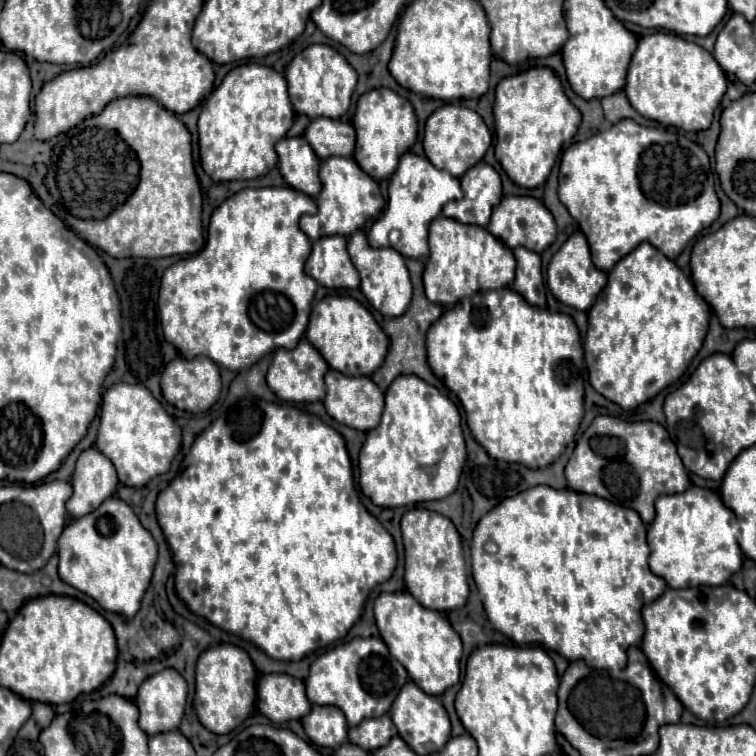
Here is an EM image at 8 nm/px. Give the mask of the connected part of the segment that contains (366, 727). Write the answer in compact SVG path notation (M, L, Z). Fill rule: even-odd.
M383 714L379 718L367 718L359 726L349 728L349 742L361 746L367 752L385 746L393 736L397 736L397 730L389 714Z

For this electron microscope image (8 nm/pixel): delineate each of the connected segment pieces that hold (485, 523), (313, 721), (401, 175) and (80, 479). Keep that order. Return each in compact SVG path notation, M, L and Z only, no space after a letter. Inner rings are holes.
M535 486L531 490L525 490L523 494L517 494L515 498L503 500L499 506L495 506L479 520L477 532L473 532L473 542L471 542L471 570L489 622L495 626L495 630L513 638L517 644L539 644L543 648L561 652L561 656L571 662L585 660L585 664L595 670L623 670L627 666L627 648L633 644L639 644L643 638L643 618L641 618L643 604L653 602L667 588L663 578L651 574L647 566L649 546L647 546L645 534L647 534L647 528L641 522L639 514L635 514L635 510L625 506L615 506L591 494L579 494L573 490L553 490L549 486ZM483 542L495 542L499 550L495 554L487 554L483 552Z
M313 706L307 718L301 720L309 740L323 748L339 748L347 742L347 722L335 706Z
M413 152L403 154L397 172L393 174L389 184L387 208L381 212L381 216L375 220L369 232L371 248L389 248L390 242L390 245L399 250L399 254L403 254L405 258L417 260L427 258L429 256L427 230L431 220L441 216L441 210L447 202L459 198L463 198L463 192L457 178L451 178L451 174L447 174L445 170L437 170L435 166L431 166L427 158L421 158Z
M85 450L75 466L71 478L73 496L67 500L67 512L71 518L81 518L91 510L97 510L103 500L115 494L119 480L113 462L99 454L99 450Z

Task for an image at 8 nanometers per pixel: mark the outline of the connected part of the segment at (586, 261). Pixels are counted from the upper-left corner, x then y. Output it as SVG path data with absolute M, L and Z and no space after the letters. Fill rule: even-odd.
M575 232L563 246L561 250L551 258L549 262L549 268L547 268L547 284L549 284L549 290L553 292L553 296L571 306L571 308L577 308L577 310L583 310L587 312L597 294L605 288L607 284L607 274L597 270L595 264L591 262L591 254L589 254L589 244L587 244L587 238L581 234L581 232Z

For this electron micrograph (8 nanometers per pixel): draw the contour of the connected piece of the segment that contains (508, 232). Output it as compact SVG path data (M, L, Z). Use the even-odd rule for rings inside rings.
M505 196L501 204L495 208L495 214L491 216L487 230L509 248L525 246L527 250L537 254L541 254L557 238L557 228L551 212L543 206L541 200L531 196Z

